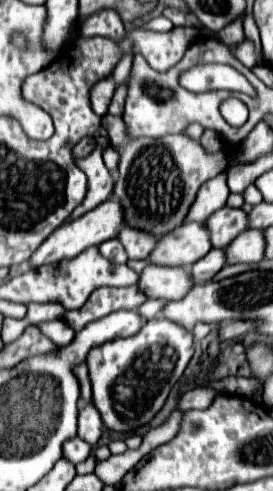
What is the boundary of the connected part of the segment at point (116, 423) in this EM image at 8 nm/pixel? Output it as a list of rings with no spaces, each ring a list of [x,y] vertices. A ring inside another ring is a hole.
[[[153,318],[131,338],[117,338],[93,348],[87,356],[93,402],[109,430],[129,432],[147,424],[163,406],[169,390],[193,356],[193,334],[165,318]],[[157,344],[157,366],[155,350]]]

